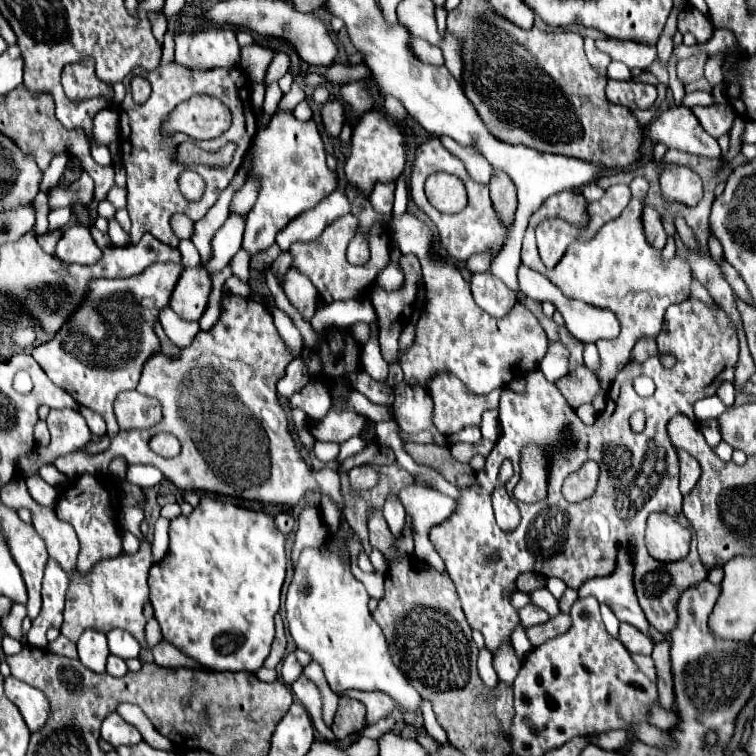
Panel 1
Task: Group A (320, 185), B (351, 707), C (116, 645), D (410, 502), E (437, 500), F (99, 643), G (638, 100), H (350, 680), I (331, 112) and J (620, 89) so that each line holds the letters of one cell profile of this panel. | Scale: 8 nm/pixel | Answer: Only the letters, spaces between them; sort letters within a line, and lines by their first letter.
A
B
C
D E
F
G J
H
I

